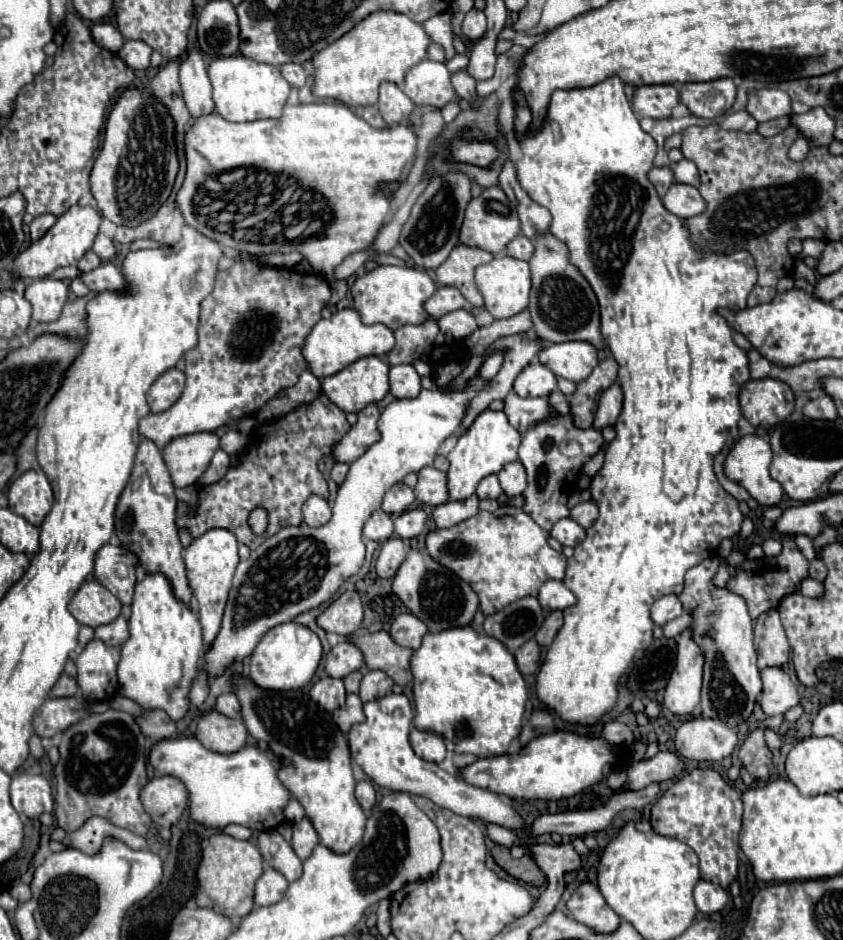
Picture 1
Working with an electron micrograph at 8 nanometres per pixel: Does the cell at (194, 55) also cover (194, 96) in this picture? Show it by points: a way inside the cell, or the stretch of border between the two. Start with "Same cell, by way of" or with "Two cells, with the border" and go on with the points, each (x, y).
Same cell, by way of (200, 81)

